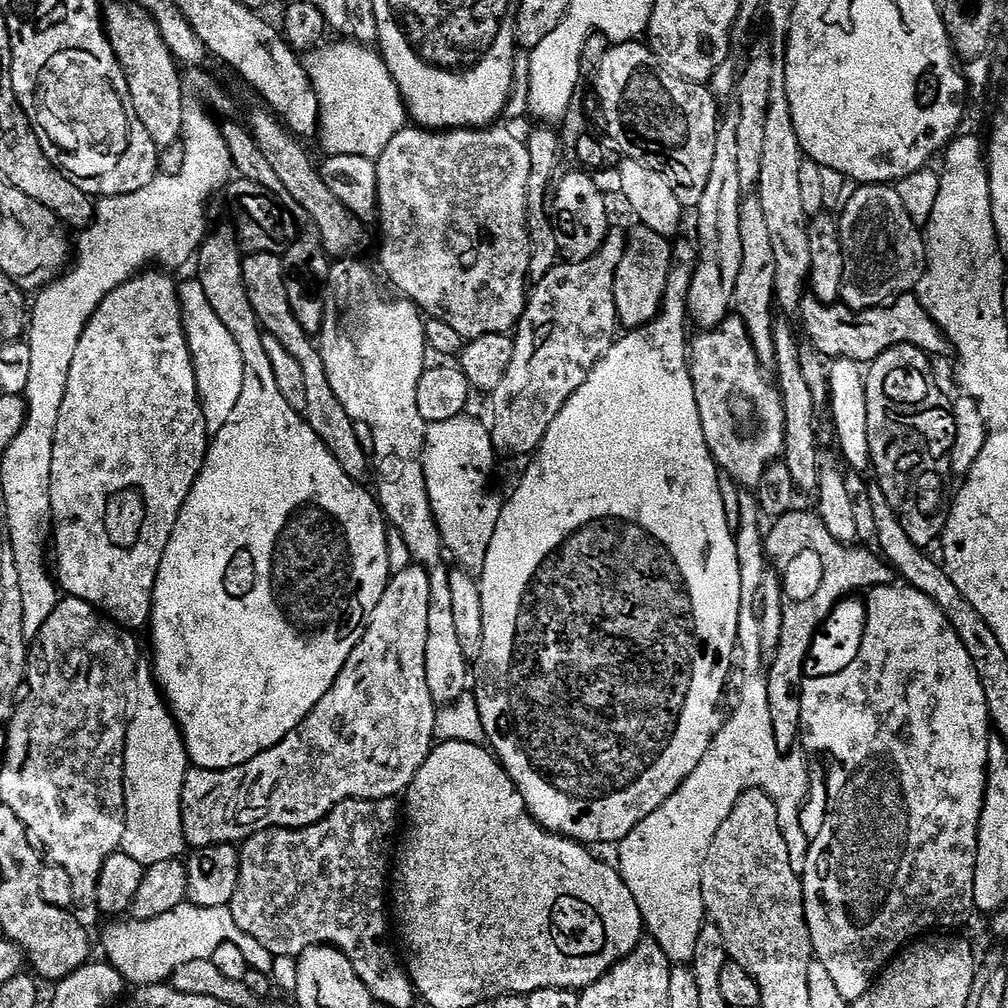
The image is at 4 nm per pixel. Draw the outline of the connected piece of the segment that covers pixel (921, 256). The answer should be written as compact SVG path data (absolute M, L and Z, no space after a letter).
M886 184L857 187L847 197L838 223L845 254L840 300L847 308L865 312L867 308L881 307L897 296L911 293L917 287L924 277L926 240L910 214L906 214L906 206L902 206L895 187Z

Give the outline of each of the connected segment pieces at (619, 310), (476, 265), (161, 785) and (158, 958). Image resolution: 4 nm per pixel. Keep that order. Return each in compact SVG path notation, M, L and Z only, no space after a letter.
M638 224L627 235L627 250L615 272L614 302L617 321L626 330L643 328L660 313L664 300L666 278L672 266L671 241L649 227Z
M405 126L400 129L394 138L390 138L390 146L382 150L382 154L377 156L376 174L378 178L378 225L380 224L380 264L384 267L384 272L388 275L388 280L397 288L401 297L407 298L420 309L421 313L427 314L431 319L441 320L456 330L465 341L476 340L480 336L498 334L499 332L508 334L520 323L520 316L524 313L525 303L530 295L530 281L528 279L528 263L530 262L530 250L528 249L528 211L526 210L526 190L530 186L530 154L528 145L523 139L520 140L512 132L507 132L501 126L489 126L486 128L458 128L455 130L429 130L419 126Z
M137 667L134 688L140 691L140 701L135 701L134 707L130 712L128 721L128 733L126 734L126 746L124 747L124 843L122 851L130 858L134 858L134 862L149 866L158 862L166 862L167 860L177 859L181 855L180 851L185 851L184 843L184 827L182 826L182 786L184 785L184 776L190 767L188 752L184 748L184 739L180 736L180 727L176 724L176 720L172 717L172 713L168 711L168 705L154 679L154 672L151 667Z
M182 903L169 913L161 914L149 921L133 920L128 924L112 922L104 932L104 956L107 963L124 979L125 985L143 986L146 984L163 984L186 962L211 960L214 950L223 944L239 944L242 958L246 958L249 969L271 973L274 957L266 946L258 946L254 938L244 936L234 922L231 907L198 906Z

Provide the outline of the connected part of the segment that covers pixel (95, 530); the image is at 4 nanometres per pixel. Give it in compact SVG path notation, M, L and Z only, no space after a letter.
M144 270L115 288L98 306L90 318L78 350L74 350L74 362L70 362L70 374L66 382L66 398L62 398L62 414L58 414L58 430L54 434L54 462L50 482L52 503L52 531L54 533L54 576L64 596L73 596L86 602L103 614L113 624L125 630L147 629L152 619L152 595L158 578L158 566L162 566L162 554L166 554L166 542L178 522L178 514L198 478L208 453L210 433L206 430L204 415L200 409L200 395L196 389L196 375L184 323L180 313L180 293L177 281L163 271Z

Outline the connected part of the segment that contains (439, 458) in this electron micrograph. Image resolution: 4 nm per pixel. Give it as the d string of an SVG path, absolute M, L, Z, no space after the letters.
M471 414L458 418L450 418L450 422L438 422L427 425L424 434L424 477L426 478L426 494L432 503L432 517L440 531L441 541L459 567L469 576L479 578L486 566L486 554L490 550L490 538L494 538L494 530L498 530L501 501L495 500L488 493L488 475L496 464L498 453L492 445L492 434L487 423L475 420Z

